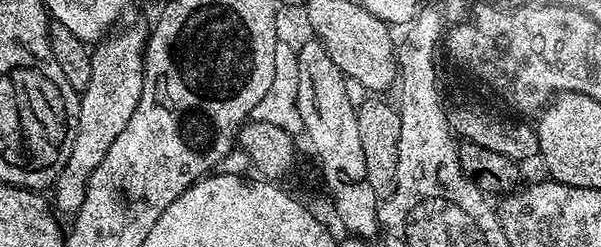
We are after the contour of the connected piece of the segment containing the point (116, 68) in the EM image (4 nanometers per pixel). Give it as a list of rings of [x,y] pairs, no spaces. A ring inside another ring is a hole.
[[[123,27],[95,44],[92,51],[90,85],[79,92],[80,108],[74,145],[62,173],[54,184],[55,210],[60,213],[65,211],[68,217],[75,216],[82,205],[86,197],[88,178],[94,173],[94,169],[98,169],[98,165],[102,165],[106,149],[114,145],[118,133],[126,129],[126,124],[129,123],[130,117],[134,117],[134,109],[138,109],[138,101],[142,97],[144,48],[148,46],[149,32],[140,27]]]

